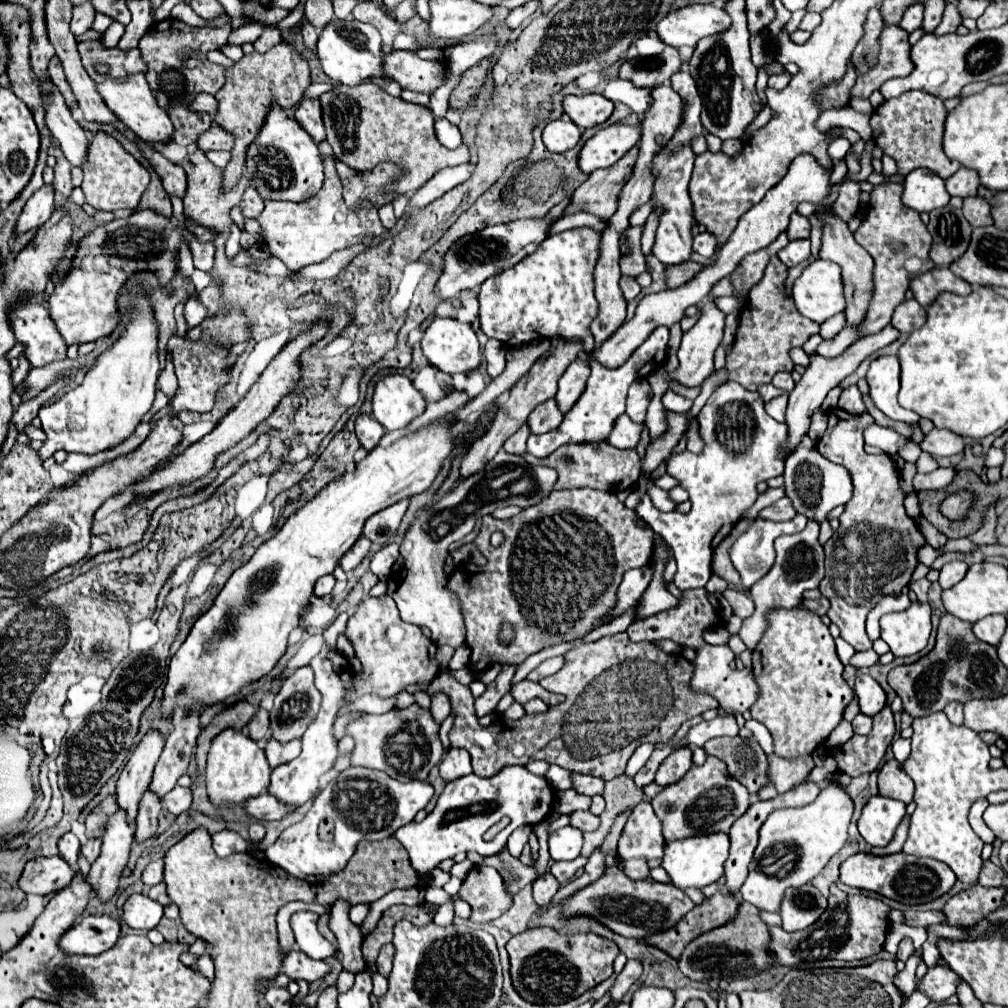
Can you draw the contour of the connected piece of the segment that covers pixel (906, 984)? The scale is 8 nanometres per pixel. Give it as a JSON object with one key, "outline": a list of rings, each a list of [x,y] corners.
{"outline":[[[916,949],[916,951],[914,951],[914,955],[905,962],[905,968],[901,970],[900,973],[897,973],[894,978],[896,987],[902,991],[902,994],[906,998],[917,988],[916,965],[920,963],[920,959],[922,959],[922,949]]]}

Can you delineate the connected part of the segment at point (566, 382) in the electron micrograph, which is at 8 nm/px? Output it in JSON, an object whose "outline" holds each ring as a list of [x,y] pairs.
{"outline":[[[574,361],[566,373],[560,377],[558,381],[558,393],[554,395],[554,401],[560,409],[560,413],[568,413],[568,409],[572,409],[572,405],[578,401],[578,397],[582,395],[586,381],[588,381],[588,373],[590,373],[590,365],[588,361]]]}

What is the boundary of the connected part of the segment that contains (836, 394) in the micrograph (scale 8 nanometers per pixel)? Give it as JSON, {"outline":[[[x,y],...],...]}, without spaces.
{"outline":[[[838,386],[834,389],[831,389],[824,400],[824,403],[821,405],[823,411],[830,411],[838,407],[838,400],[840,397],[842,389]]]}

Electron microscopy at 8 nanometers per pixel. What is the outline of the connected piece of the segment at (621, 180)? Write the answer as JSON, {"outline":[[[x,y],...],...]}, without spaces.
{"outline":[[[638,145],[630,149],[616,165],[594,171],[588,177],[588,181],[574,191],[566,207],[566,215],[586,211],[598,215],[600,219],[610,219],[618,209],[620,191],[628,183],[636,159],[638,159]]]}

